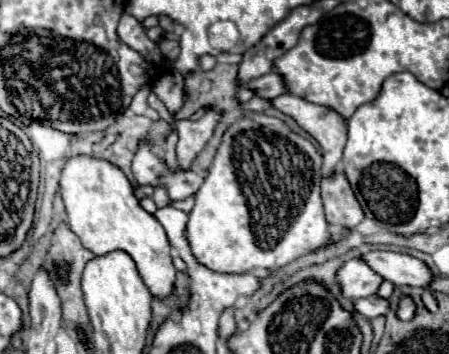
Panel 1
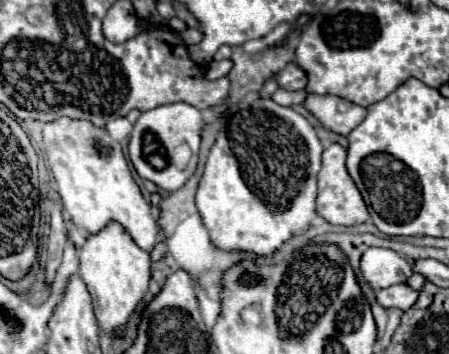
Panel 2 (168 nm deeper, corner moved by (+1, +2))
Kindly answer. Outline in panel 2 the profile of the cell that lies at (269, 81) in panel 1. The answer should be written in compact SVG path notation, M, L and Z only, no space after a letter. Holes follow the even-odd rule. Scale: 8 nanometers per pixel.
M289 62L281 72L275 74L277 84L285 90L303 90L307 84L307 76L301 68L297 68L297 64Z

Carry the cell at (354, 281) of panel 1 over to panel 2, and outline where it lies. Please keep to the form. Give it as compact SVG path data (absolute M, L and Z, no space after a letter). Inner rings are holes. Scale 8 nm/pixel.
M369 248L361 256L359 272L365 284L373 290L387 288L393 284L403 284L413 272L411 262L401 258L397 252L389 248Z

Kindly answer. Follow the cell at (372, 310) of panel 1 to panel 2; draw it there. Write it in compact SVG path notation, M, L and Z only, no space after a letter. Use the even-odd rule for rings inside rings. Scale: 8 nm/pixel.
M395 284L383 290L377 290L377 302L383 308L399 308L399 310L407 310L413 306L417 298L417 292L411 290L407 284Z

